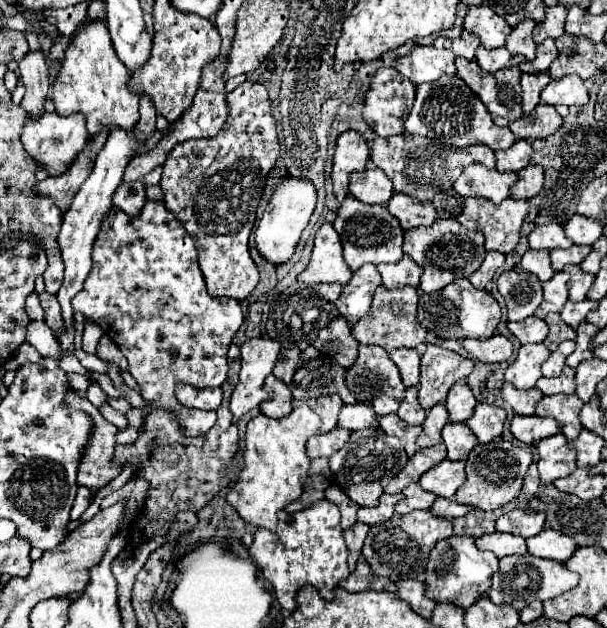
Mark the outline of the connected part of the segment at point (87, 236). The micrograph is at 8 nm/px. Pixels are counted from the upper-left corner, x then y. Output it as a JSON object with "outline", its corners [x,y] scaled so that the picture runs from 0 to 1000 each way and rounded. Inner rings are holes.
{"outline":[[[234,148],[234,154],[231,154],[231,189],[227,189],[227,196],[214,209],[204,209],[204,205],[194,205],[194,202],[188,202],[181,209],[175,231],[165,237],[165,244],[161,244],[161,250],[155,256],[155,269],[152,269],[148,282],[135,291],[132,304],[122,314],[122,323],[105,339],[105,355],[102,355],[102,368],[96,374],[96,387],[99,387],[99,403],[102,403],[109,432],[105,432],[105,451],[102,451],[99,463],[92,467],[92,473],[96,473],[99,486],[102,486],[102,505],[105,505],[109,524],[112,524],[112,530],[102,533],[96,543],[102,546],[102,553],[109,559],[119,559],[122,556],[122,505],[119,505],[122,502],[122,492],[119,492],[115,479],[135,460],[135,451],[138,451],[142,438],[148,435],[148,425],[152,425],[148,403],[152,403],[152,387],[155,387],[155,381],[161,374],[161,365],[165,365],[165,352],[178,339],[178,333],[185,330],[185,307],[201,291],[201,279],[204,279],[208,263],[224,247],[227,234],[244,218],[254,215],[254,209],[257,209],[257,202],[254,202],[257,180],[260,177],[257,177],[257,170],[250,164],[250,154],[244,154],[241,148]]]}

